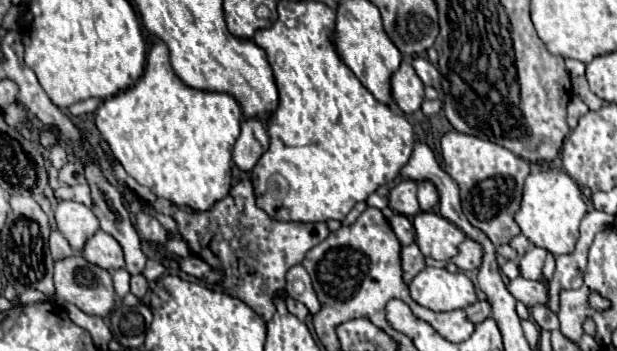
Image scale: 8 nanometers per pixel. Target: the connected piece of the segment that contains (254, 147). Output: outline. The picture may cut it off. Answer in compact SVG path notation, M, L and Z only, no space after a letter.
M258 118L244 120L242 132L232 150L234 164L242 172L250 172L256 166L256 162L260 160L260 156L266 152L268 144L270 144L270 138L268 138L266 126Z

